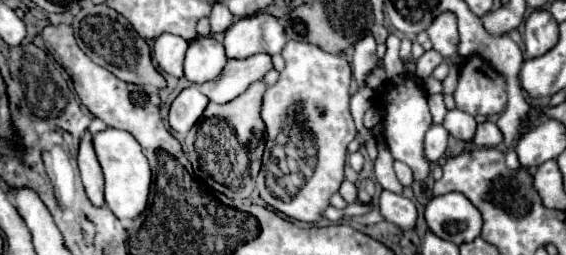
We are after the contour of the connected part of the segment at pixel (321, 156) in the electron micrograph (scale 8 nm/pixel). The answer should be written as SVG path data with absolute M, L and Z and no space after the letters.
M287 41L287 45L283 47L283 59L285 69L279 73L279 81L267 87L263 95L261 119L267 127L267 135L273 139L273 135L277 135L277 127L281 127L281 119L285 119L285 111L289 111L293 103L301 103L301 119L305 119L305 127L309 127L309 131L313 131L313 137L317 139L317 167L315 173L305 181L305 187L301 187L301 191L293 199L283 201L275 195L269 195L269 191L261 191L261 197L267 205L297 221L315 223L321 219L323 209L329 205L329 197L337 193L341 181L345 179L343 167L347 145L357 135L349 111L351 67L341 55L331 55L311 43L299 41Z

